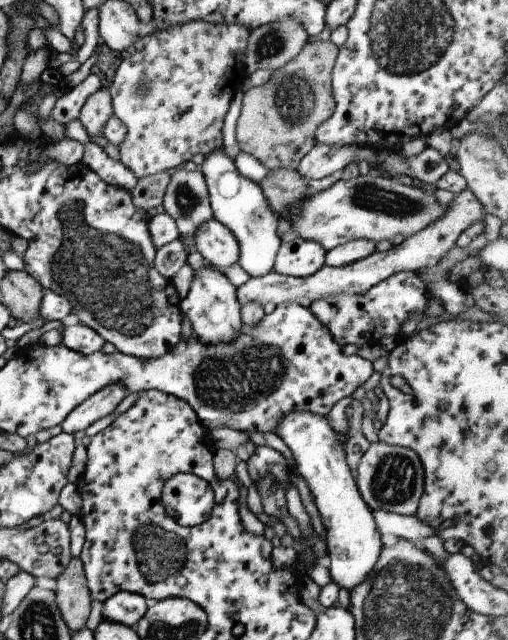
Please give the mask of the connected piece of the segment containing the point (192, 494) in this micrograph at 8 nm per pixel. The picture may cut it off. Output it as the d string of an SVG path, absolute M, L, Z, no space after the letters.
M176 473L162 483L159 500L171 519L180 526L193 527L209 516L213 490L195 474Z

